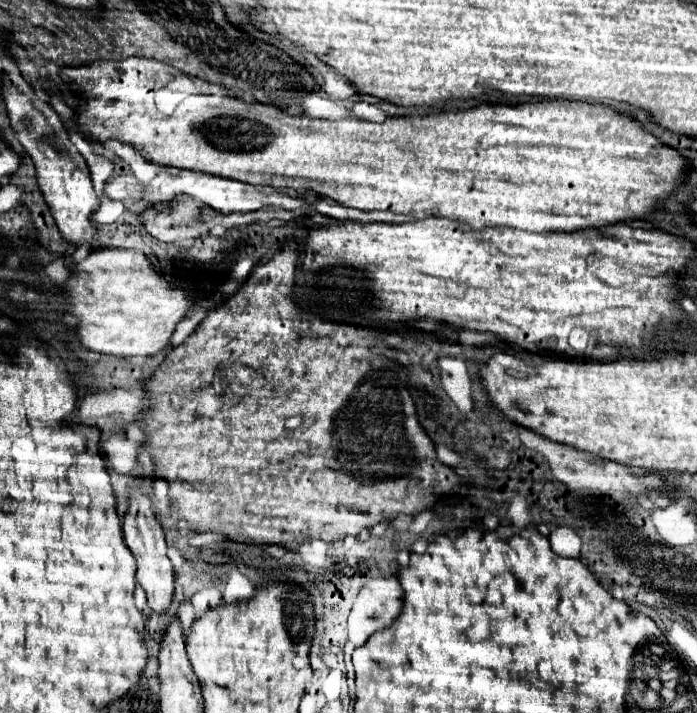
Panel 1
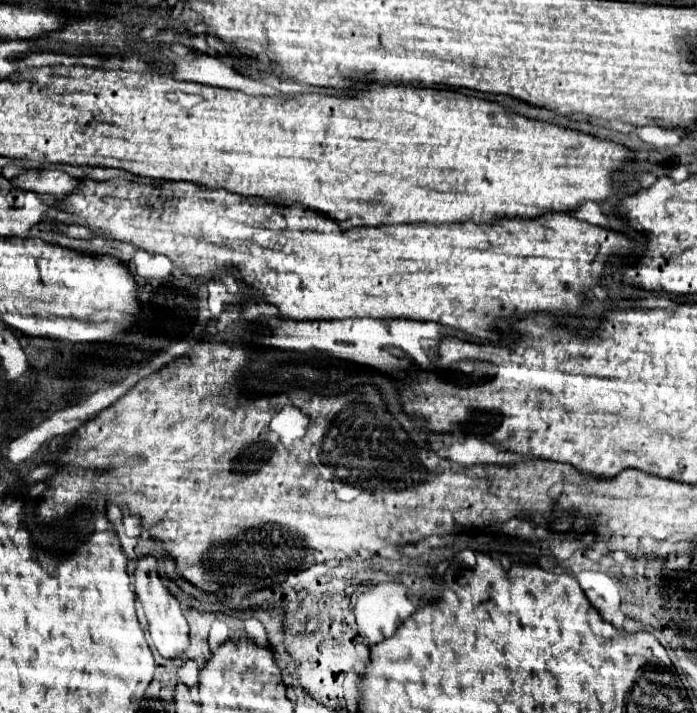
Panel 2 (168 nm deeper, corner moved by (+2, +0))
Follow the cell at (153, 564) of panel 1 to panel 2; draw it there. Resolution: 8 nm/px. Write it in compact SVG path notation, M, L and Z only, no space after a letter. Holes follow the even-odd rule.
M142 557L136 565L134 571L134 581L136 581L136 597L144 607L144 613L150 623L150 637L154 641L154 647L164 659L178 659L182 653L188 649L188 623L182 615L180 603L170 591L164 587L162 579L156 573L156 559L154 557Z

